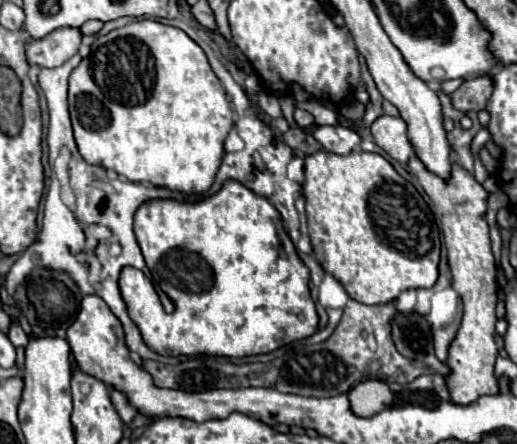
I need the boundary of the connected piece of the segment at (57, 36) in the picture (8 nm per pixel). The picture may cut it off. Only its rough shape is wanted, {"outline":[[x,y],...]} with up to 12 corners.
{"outline":[[76,27],[26,45],[28,63],[58,67],[80,47]]}

